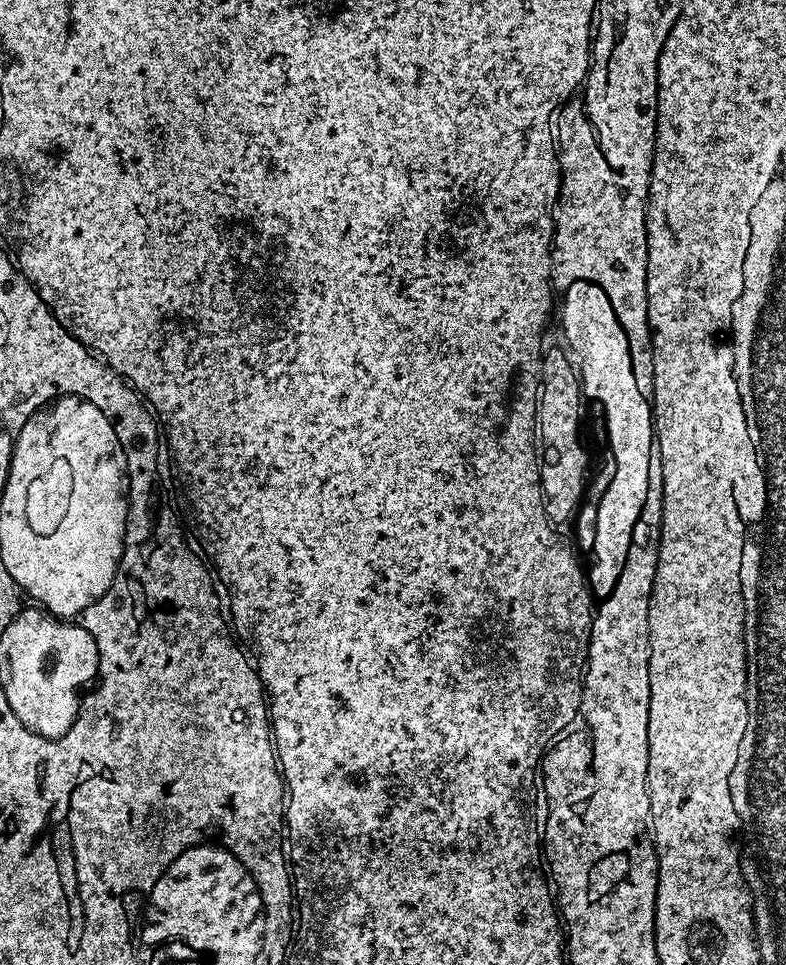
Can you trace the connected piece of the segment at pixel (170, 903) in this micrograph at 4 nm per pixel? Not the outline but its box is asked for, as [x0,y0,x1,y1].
[142,842,252,916]

